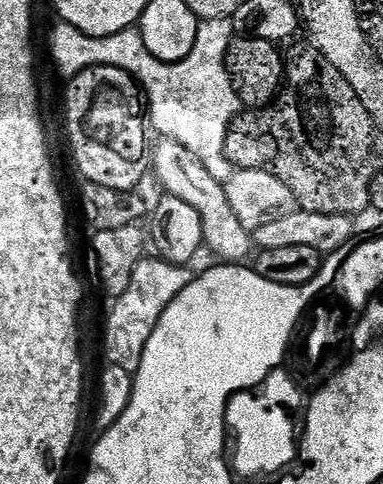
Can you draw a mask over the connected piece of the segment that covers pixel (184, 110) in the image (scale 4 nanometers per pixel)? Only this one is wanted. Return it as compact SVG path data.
M231 17L200 22L194 48L186 59L166 63L154 57L137 29L98 37L76 30L70 23L57 23L52 40L52 52L61 70L75 76L85 69L111 65L125 70L142 88L148 103L148 122L163 139L180 142L203 162L212 178L223 182L230 179L234 166L226 156L228 129L242 110L227 70L227 50L236 38L236 24Z

